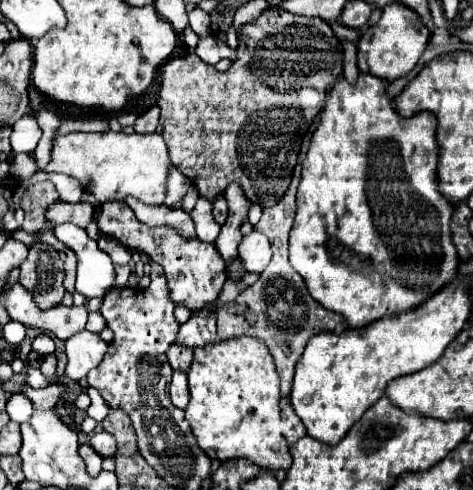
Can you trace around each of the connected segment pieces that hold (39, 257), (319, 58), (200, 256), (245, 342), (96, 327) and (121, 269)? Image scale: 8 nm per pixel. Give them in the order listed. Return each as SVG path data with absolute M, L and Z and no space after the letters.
M34 244L30 246L28 258L20 266L18 284L22 284L30 294L34 304L40 310L48 310L60 304L64 296L64 264L50 244Z
M266 8L256 20L242 28L236 50L238 58L226 72L218 72L196 54L172 58L161 67L158 106L170 162L178 166L198 188L200 196L210 202L236 182L250 204L260 204L262 208L274 206L290 186L304 134L324 110L328 90L342 76L342 44L330 24L322 18L306 18L282 10L280 14L284 16L270 20L270 8Z
M124 202L102 204L96 222L104 236L118 240L130 250L144 252L146 256L150 256L150 260L162 266L168 280L166 286L170 290L170 300L174 302L174 306L186 306L192 314L200 312L202 308L216 308L218 294L226 282L226 264L218 256L214 244L200 242L198 238L186 242L174 232L170 232L170 228L148 228L134 216L134 212Z
M240 336L238 340L210 344L204 350L196 348L188 388L190 402L184 412L198 446L208 458L220 462L246 458L272 472L290 468L292 456L280 432L280 380L262 340Z
M92 312L92 314L88 316L88 324L86 324L86 330L94 332L94 334L100 334L100 332L104 330L104 326L106 326L106 322L104 322L104 316L102 316L100 312Z
M123 265L123 266L115 266L115 281L114 281L114 287L116 288L124 288L126 286L126 283L129 279L129 276L131 275L131 268L129 265Z

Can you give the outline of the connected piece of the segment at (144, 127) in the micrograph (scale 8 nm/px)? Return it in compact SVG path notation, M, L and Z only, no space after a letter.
M152 106L148 112L144 112L142 116L138 116L136 124L134 124L134 132L136 134L152 134L158 126L158 106Z

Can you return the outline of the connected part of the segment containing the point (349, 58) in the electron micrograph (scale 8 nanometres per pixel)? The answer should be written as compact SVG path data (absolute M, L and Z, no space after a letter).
M344 42L344 78L354 84L358 78L358 66L356 66L356 46L352 42Z

